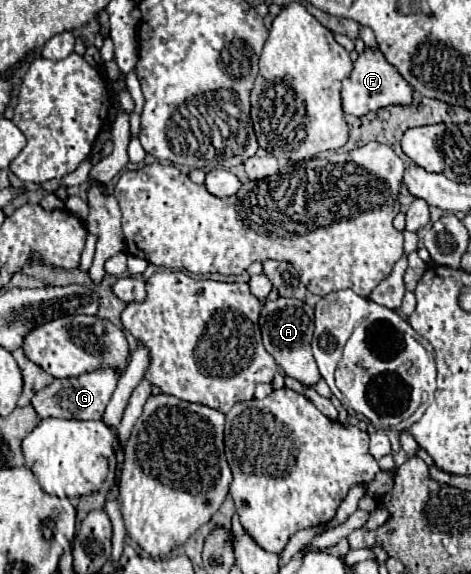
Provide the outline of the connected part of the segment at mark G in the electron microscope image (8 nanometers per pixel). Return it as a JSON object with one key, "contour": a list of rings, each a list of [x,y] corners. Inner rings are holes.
{"contour":[[[99,369],[93,373],[85,373],[81,377],[71,377],[71,379],[55,379],[51,385],[45,389],[37,391],[31,399],[33,409],[41,419],[47,417],[61,417],[61,419],[101,419],[115,385],[119,381],[119,375],[113,369]]]}

